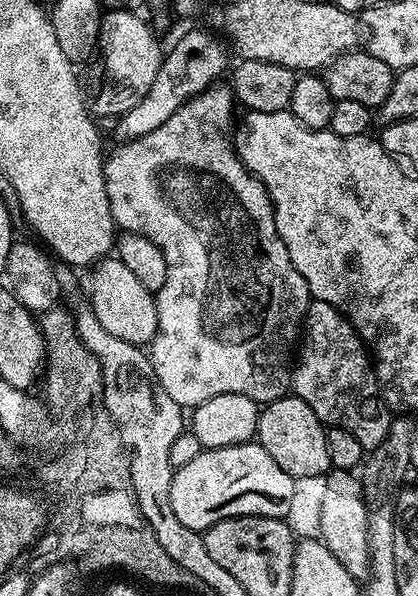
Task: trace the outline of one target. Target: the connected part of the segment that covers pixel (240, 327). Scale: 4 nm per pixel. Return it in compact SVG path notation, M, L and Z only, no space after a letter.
M227 84L210 85L197 97L191 97L182 107L170 115L160 127L154 127L150 135L142 135L133 141L117 144L116 150L107 154L104 163L104 182L106 195L110 199L110 211L117 226L125 233L146 235L150 243L162 247L162 255L166 258L166 283L155 293L156 310L158 311L158 331L150 343L150 356L154 375L158 383L181 407L195 407L206 403L206 399L214 399L214 395L246 395L246 399L256 402L257 406L269 405L280 397L289 396L294 368L294 350L302 333L304 318L308 315L310 294L306 279L298 275L298 267L290 263L290 251L286 251L286 243L282 243L282 235L278 235L278 227L274 219L272 201L268 198L266 187L247 167L240 162L233 142L224 132L232 125L232 105L234 98Z

